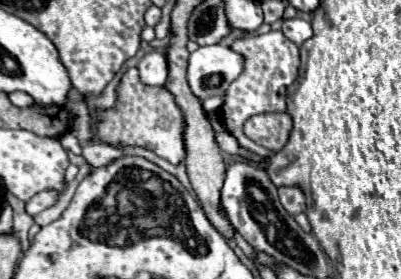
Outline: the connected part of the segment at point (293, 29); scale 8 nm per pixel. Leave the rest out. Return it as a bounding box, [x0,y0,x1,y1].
[281,18,313,46]

